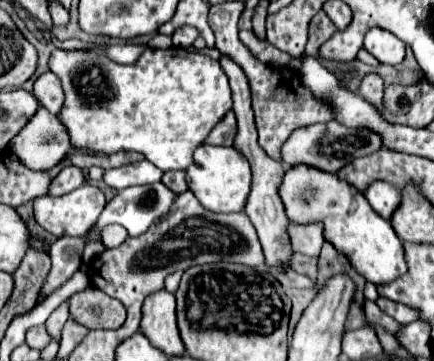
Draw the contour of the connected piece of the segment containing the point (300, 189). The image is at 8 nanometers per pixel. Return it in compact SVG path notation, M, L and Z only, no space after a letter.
M307 164L291 166L285 170L279 184L279 198L291 222L323 224L323 240L333 244L333 248L341 252L365 280L383 284L399 278L399 274L405 274L403 244L389 220L379 218L379 214L369 206L363 192L355 190L355 186L341 180L337 174L323 172Z

